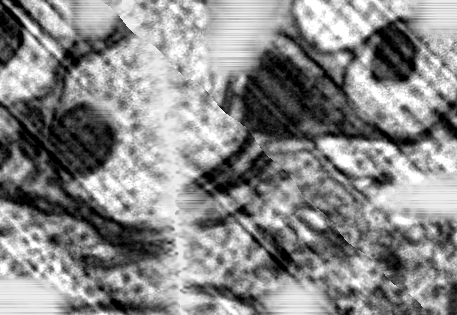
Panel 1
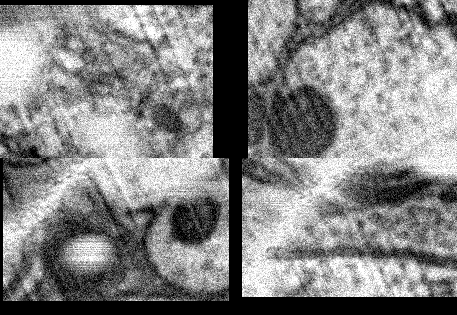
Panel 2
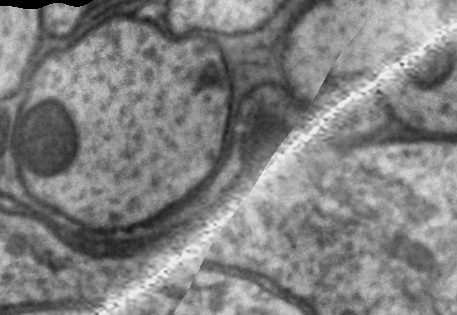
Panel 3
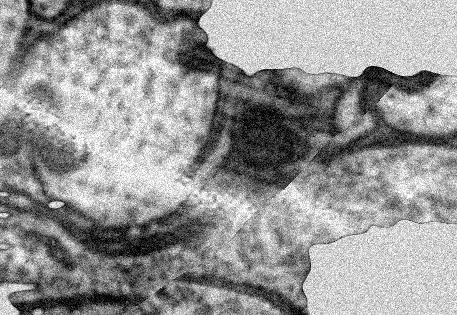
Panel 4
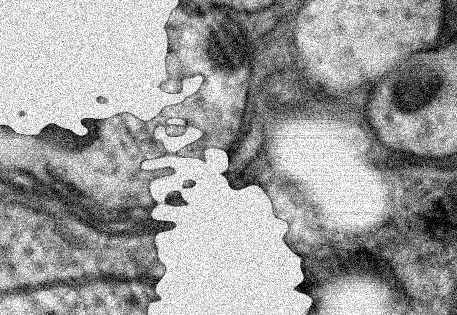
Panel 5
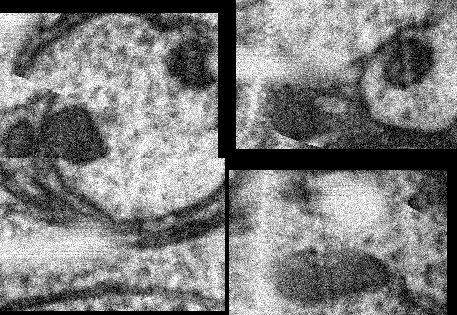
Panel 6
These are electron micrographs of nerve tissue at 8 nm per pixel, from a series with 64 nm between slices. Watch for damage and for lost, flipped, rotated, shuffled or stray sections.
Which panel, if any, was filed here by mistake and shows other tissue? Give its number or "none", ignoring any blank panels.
none

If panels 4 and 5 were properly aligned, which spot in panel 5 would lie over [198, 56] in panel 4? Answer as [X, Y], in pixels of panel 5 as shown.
[229, 50]

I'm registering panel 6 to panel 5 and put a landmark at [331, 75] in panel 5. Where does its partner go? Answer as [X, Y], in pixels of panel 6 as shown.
[321, 51]

